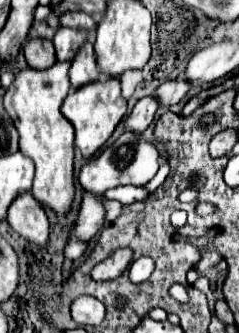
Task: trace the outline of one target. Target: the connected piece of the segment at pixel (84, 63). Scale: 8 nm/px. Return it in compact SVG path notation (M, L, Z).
M84 43L72 65L70 65L70 83L72 87L82 87L90 81L96 81L100 79L100 71L98 71L98 63L96 63L96 51L94 51L94 45L92 43Z

